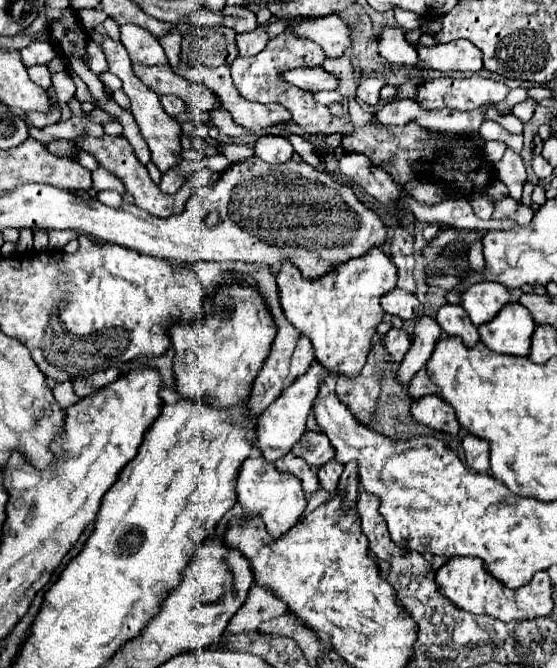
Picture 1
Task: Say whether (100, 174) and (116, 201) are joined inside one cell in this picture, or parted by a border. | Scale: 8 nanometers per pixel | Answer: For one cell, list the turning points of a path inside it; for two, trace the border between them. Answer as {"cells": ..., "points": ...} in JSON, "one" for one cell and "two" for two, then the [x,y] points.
{"cells":"two","points":[[98,192],[112,190],[117,191],[118,193],[120,193],[120,195],[122,195]]}

